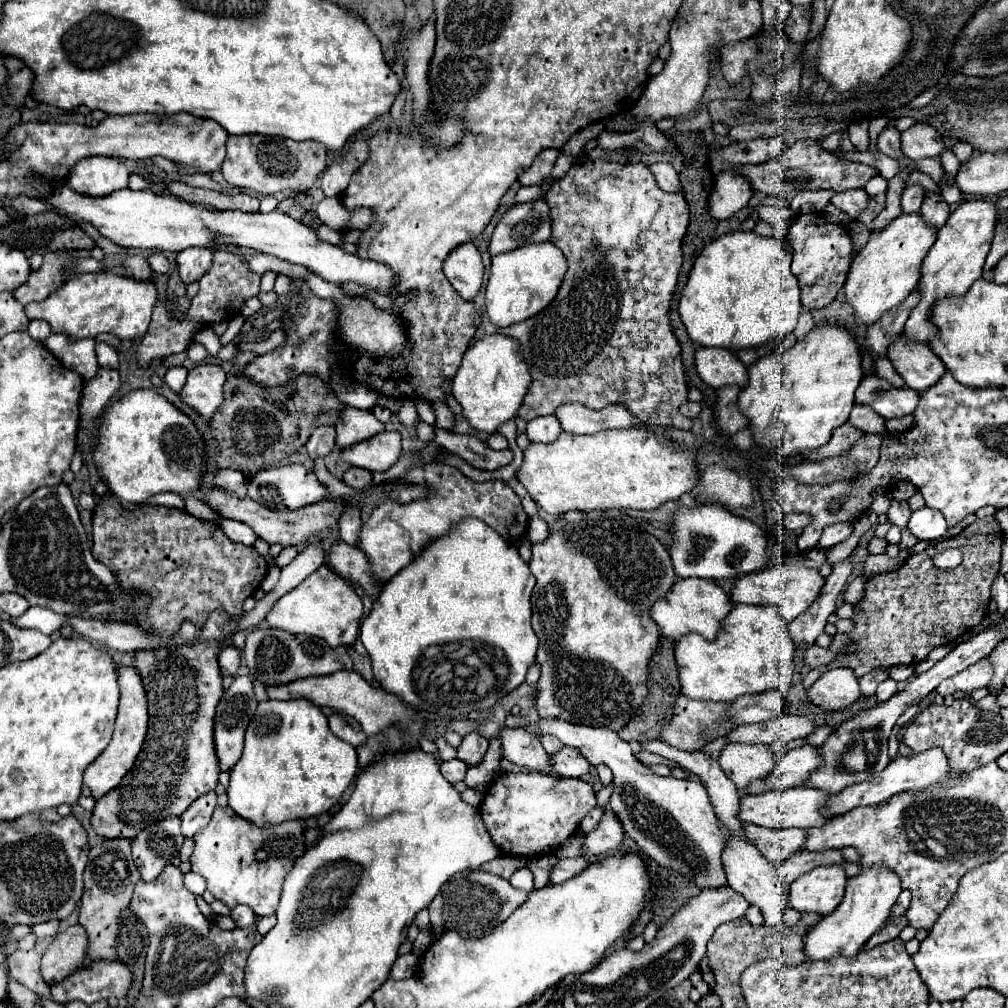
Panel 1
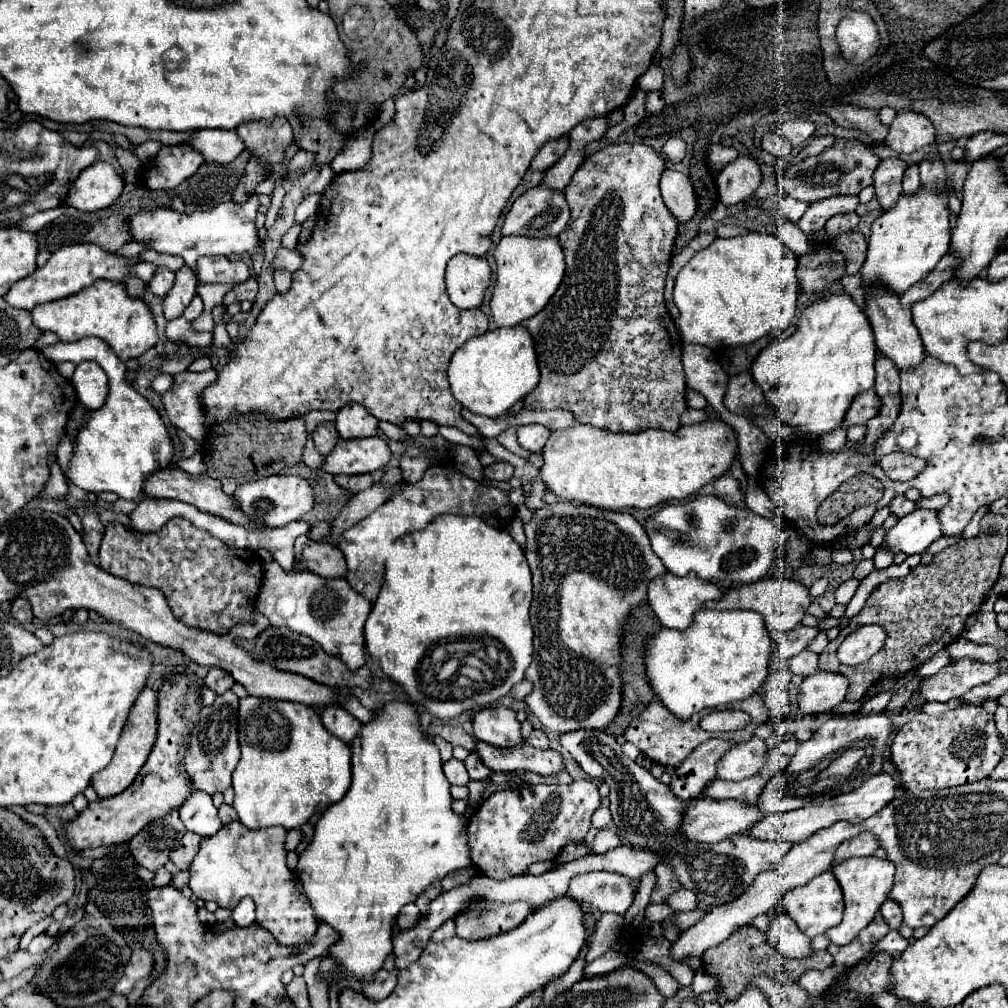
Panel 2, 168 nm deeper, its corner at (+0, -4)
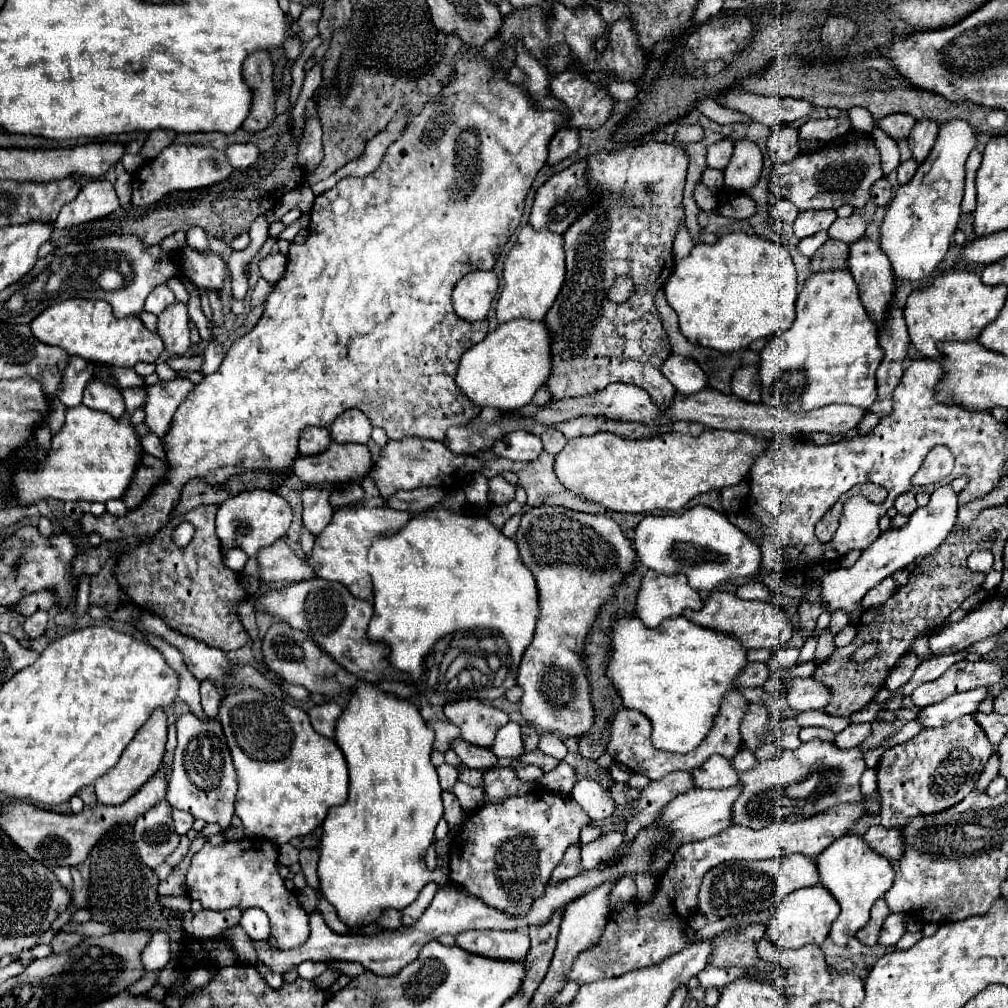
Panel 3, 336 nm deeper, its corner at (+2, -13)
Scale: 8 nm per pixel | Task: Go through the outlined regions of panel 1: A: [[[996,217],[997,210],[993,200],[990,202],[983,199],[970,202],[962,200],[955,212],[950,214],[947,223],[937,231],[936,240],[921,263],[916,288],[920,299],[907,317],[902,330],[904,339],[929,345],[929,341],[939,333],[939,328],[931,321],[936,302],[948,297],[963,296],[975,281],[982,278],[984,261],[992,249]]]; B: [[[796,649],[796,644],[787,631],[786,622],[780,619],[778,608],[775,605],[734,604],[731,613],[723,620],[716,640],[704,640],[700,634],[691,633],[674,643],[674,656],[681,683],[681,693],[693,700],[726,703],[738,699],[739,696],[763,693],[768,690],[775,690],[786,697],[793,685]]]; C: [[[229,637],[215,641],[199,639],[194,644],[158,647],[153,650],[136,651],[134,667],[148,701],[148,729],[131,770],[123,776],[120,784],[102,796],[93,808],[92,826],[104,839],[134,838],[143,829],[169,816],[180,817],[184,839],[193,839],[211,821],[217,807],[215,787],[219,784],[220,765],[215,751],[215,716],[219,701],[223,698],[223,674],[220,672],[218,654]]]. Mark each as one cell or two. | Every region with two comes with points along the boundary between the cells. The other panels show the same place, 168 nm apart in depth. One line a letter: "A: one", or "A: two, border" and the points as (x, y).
A: one
B: one
C: two, border (213, 791), (210, 790), (200, 795), (180, 816)

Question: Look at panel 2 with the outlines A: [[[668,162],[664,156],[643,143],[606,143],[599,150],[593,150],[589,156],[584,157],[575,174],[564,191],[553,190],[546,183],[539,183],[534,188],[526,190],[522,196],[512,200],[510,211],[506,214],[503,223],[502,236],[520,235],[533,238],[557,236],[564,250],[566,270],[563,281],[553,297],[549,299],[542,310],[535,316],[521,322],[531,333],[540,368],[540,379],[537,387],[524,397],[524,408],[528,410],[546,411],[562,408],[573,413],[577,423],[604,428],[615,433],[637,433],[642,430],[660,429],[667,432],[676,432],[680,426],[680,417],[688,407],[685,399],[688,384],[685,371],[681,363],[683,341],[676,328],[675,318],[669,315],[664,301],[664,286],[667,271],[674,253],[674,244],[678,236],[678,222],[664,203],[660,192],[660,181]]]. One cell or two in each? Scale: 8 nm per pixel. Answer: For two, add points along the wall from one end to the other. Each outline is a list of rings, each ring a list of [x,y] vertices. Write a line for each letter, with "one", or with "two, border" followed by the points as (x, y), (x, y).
A: two, border (564, 191), (564, 198), (569, 208), (569, 219), (566, 226), (558, 234), (558, 237)

